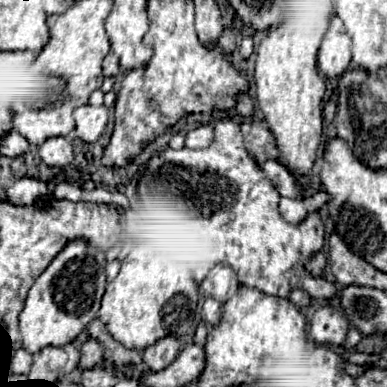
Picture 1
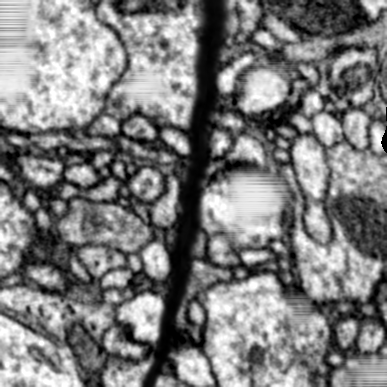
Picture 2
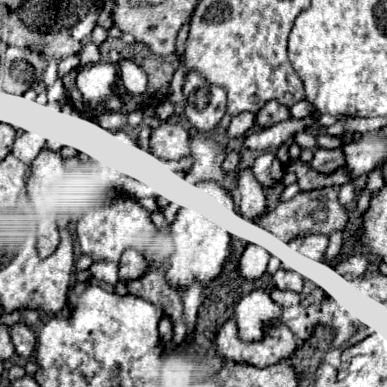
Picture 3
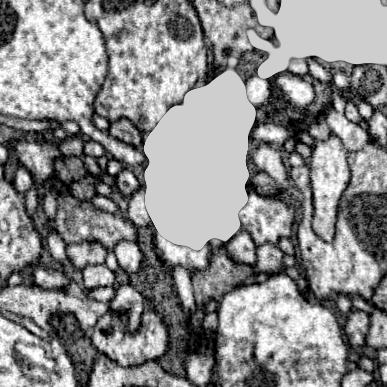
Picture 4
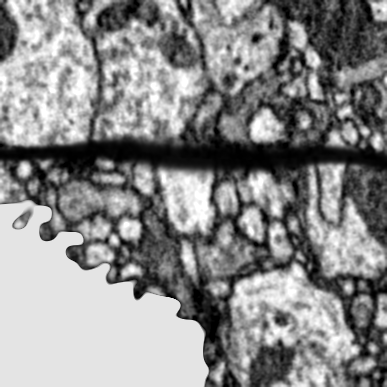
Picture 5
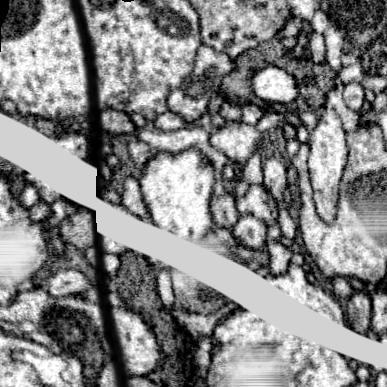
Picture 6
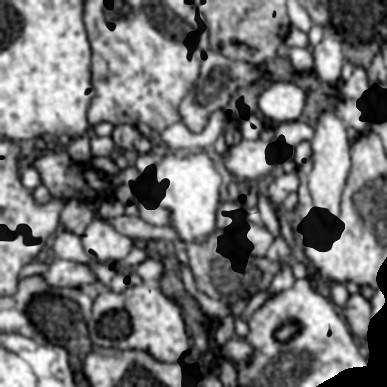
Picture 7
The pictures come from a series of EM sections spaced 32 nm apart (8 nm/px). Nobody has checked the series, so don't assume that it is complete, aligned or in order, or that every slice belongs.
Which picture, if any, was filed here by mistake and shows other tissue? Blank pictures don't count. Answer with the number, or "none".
1

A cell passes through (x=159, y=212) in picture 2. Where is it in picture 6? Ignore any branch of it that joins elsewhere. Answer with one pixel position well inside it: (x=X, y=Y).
(x=132, y=198)

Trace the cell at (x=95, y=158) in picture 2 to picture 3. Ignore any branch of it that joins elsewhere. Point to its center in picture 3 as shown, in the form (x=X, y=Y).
(x=306, y=140)

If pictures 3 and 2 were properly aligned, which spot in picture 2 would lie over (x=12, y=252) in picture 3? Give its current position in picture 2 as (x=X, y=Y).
(x=357, y=237)

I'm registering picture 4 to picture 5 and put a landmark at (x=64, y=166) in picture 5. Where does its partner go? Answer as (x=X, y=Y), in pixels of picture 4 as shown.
(x=65, y=181)

